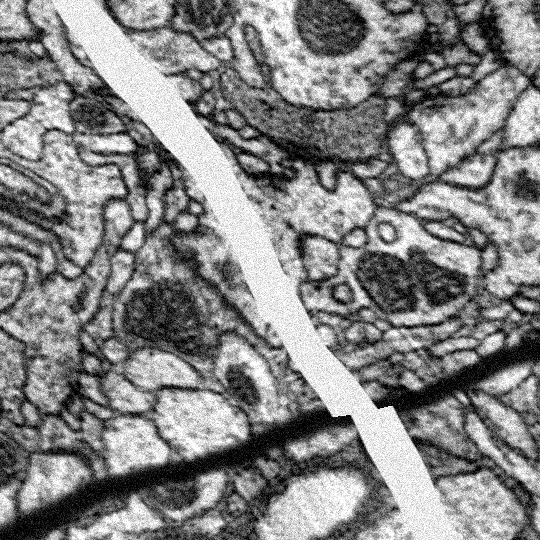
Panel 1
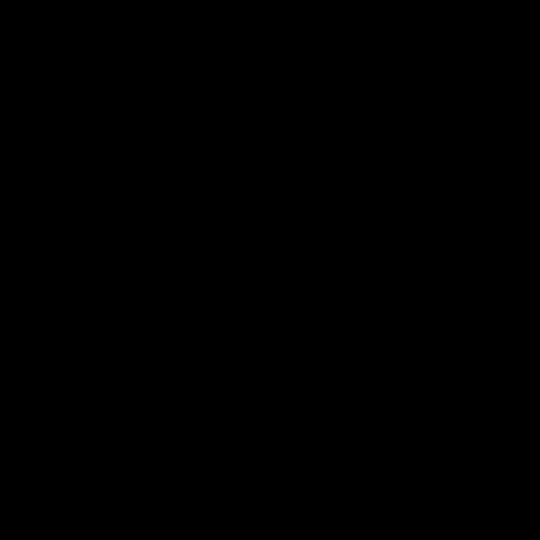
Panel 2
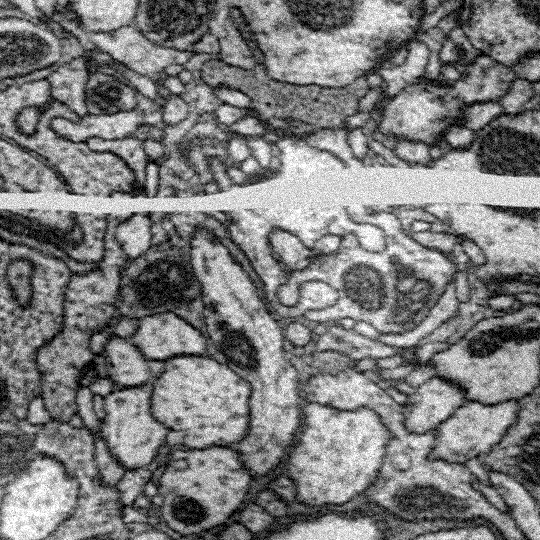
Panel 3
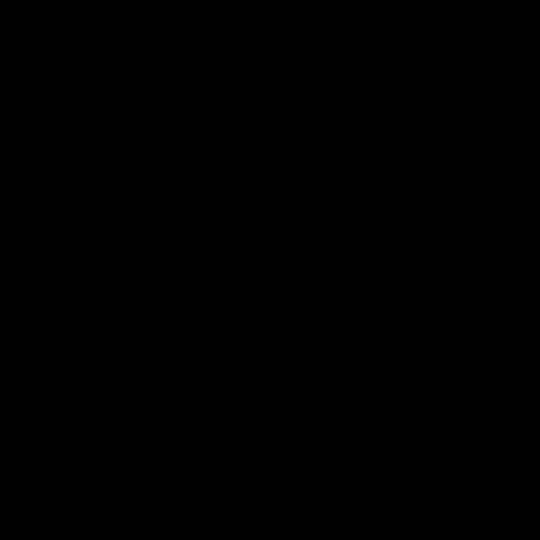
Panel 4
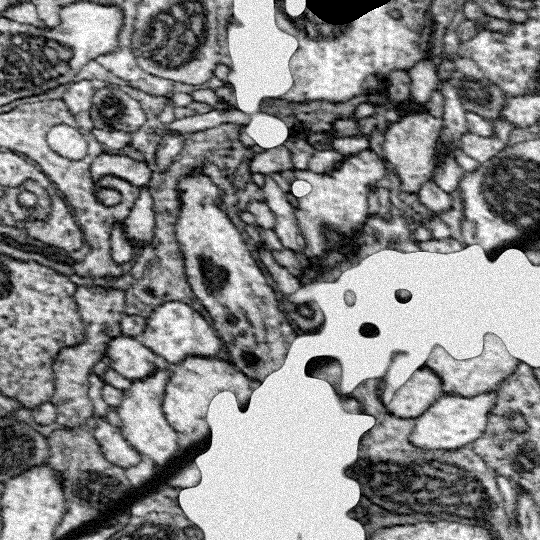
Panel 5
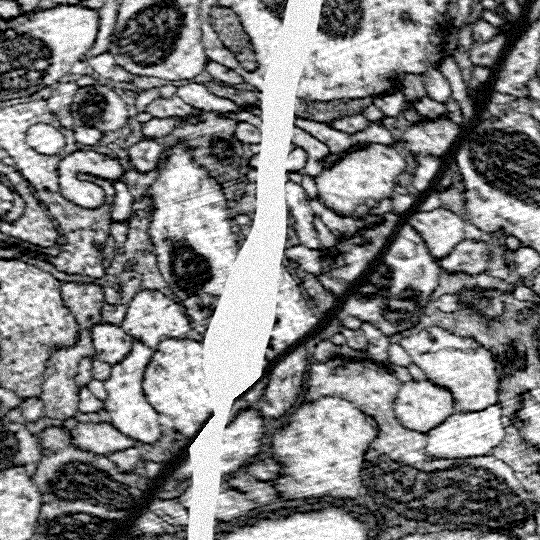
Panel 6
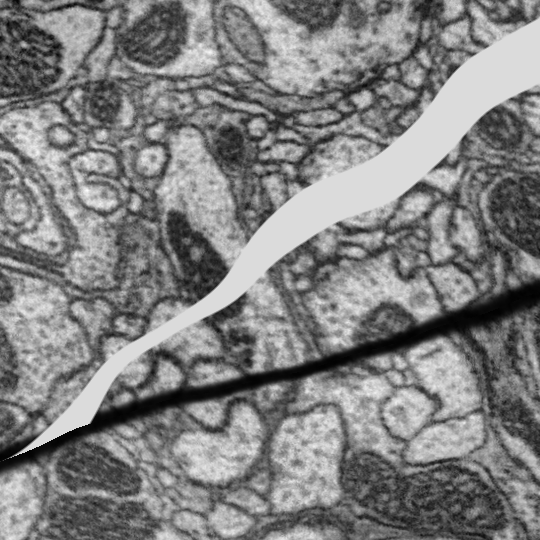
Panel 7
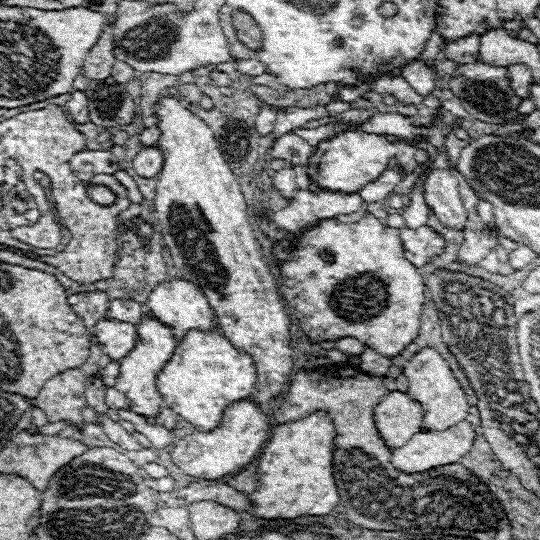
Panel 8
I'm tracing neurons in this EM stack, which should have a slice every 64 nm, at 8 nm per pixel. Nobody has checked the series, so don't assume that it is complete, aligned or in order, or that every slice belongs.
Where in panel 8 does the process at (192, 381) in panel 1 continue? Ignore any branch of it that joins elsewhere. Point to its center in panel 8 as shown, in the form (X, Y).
(178, 303)

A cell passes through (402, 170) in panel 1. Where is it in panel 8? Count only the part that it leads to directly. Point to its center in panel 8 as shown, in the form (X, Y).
(441, 193)

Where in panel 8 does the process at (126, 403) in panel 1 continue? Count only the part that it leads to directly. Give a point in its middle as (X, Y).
(117, 338)

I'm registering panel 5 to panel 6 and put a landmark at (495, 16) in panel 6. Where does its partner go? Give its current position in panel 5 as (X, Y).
(482, 12)

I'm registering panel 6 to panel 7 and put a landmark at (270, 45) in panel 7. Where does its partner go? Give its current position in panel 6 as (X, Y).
(259, 43)

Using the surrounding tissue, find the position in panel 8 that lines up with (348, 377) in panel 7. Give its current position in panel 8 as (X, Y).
(343, 379)

